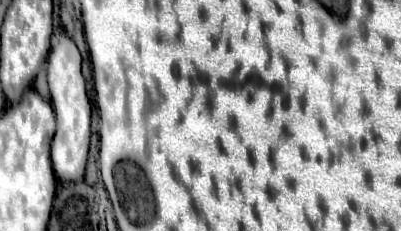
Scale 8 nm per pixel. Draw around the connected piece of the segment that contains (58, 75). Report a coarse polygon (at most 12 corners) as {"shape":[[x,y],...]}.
{"shape":[[69,35],[47,59],[57,133],[53,171],[85,177],[91,102]]}

